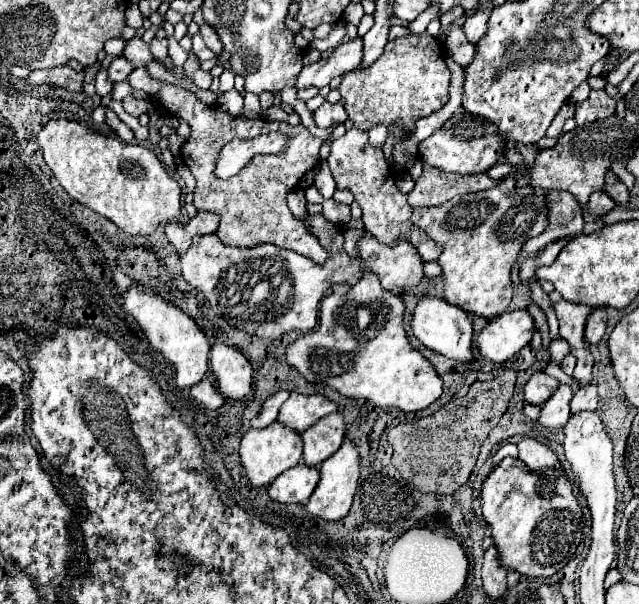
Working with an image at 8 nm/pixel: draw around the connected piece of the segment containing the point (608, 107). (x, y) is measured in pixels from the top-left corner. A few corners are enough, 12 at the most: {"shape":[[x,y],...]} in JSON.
{"shape":[[590,90],[576,106],[578,126],[616,112],[616,100],[604,90]]}

